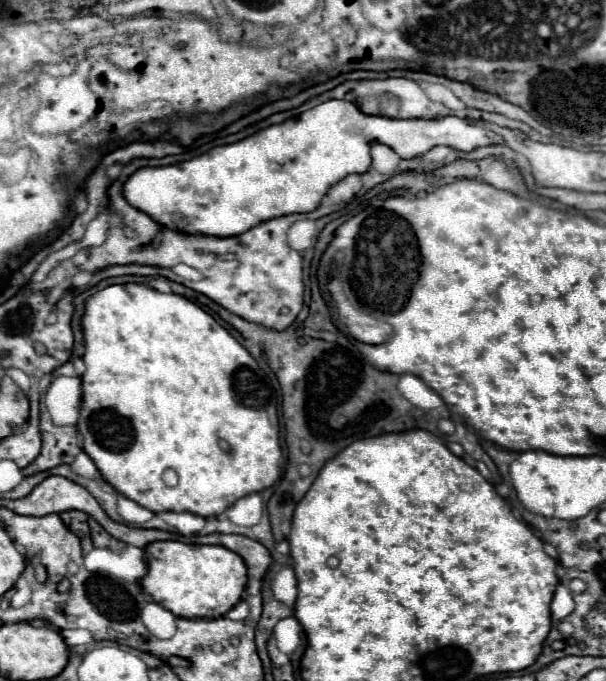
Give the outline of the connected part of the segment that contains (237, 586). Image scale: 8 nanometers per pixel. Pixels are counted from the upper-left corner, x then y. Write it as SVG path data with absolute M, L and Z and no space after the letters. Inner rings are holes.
M157 541L145 547L145 557L149 571L141 581L143 591L177 617L219 619L241 601L241 595L247 587L245 561L221 545Z

